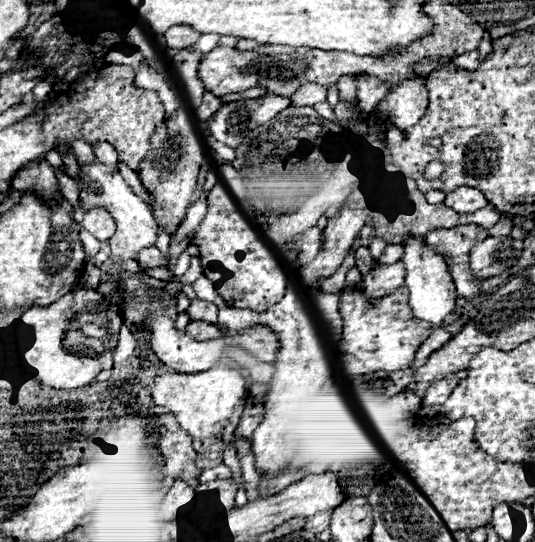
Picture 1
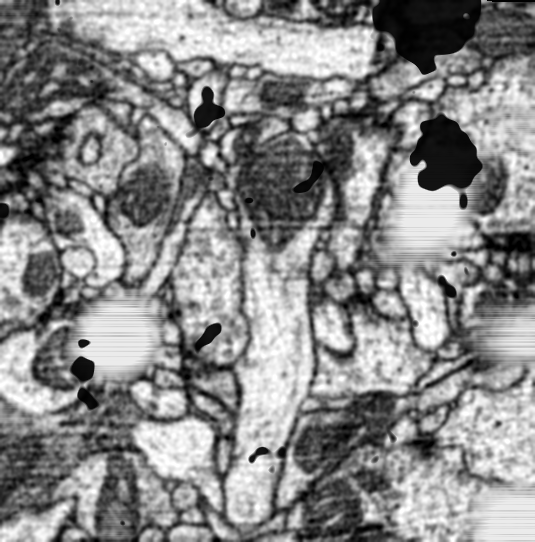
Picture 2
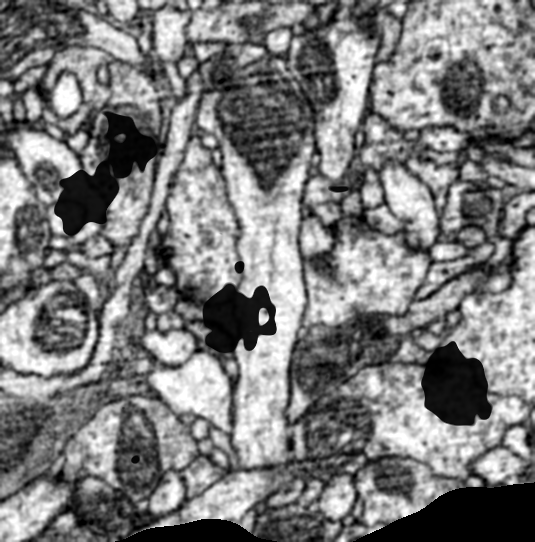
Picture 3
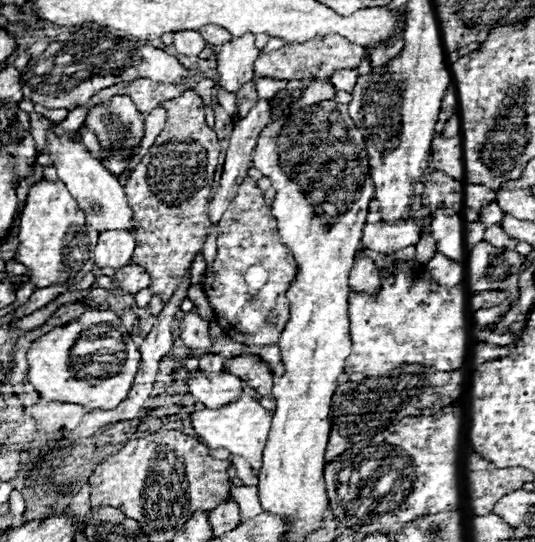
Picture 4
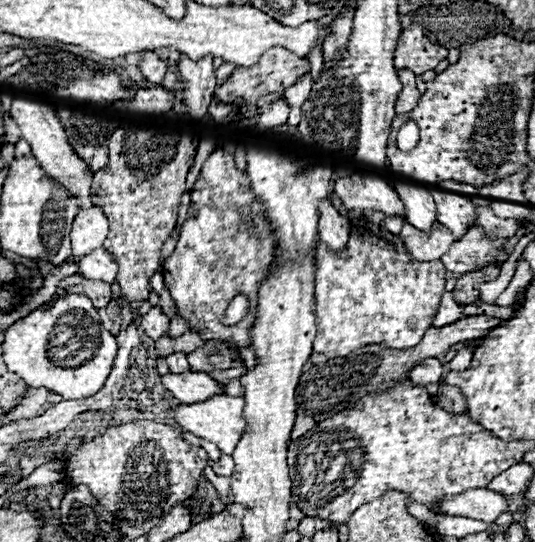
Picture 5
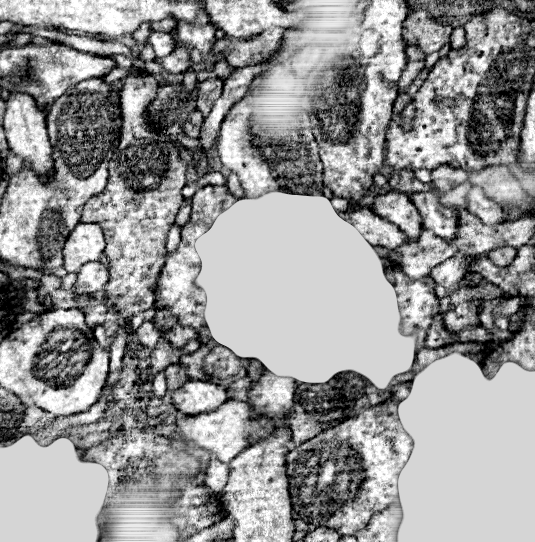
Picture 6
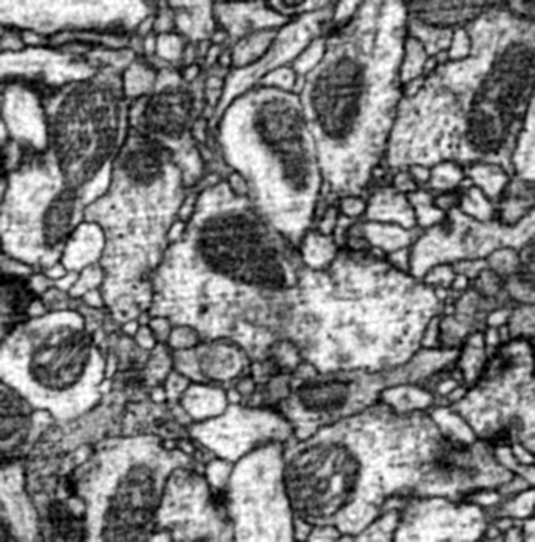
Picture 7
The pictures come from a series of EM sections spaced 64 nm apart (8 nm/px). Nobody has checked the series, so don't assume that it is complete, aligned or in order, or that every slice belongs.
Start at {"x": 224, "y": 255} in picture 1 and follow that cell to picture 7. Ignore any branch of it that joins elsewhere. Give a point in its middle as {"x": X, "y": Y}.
{"x": 230, "y": 276}

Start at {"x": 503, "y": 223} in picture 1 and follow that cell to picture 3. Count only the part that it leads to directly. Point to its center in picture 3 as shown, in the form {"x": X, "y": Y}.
{"x": 470, "y": 172}

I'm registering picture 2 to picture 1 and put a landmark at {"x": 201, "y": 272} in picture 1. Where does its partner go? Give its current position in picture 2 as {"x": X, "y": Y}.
{"x": 170, "y": 312}

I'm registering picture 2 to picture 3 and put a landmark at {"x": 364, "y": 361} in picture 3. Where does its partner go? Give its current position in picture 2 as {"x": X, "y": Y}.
{"x": 362, "y": 440}

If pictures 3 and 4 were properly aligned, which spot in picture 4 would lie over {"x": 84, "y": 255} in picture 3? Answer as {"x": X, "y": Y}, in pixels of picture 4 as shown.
{"x": 127, "y": 286}

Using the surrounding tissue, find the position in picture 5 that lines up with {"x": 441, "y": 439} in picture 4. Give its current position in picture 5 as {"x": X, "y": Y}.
{"x": 393, "y": 418}

